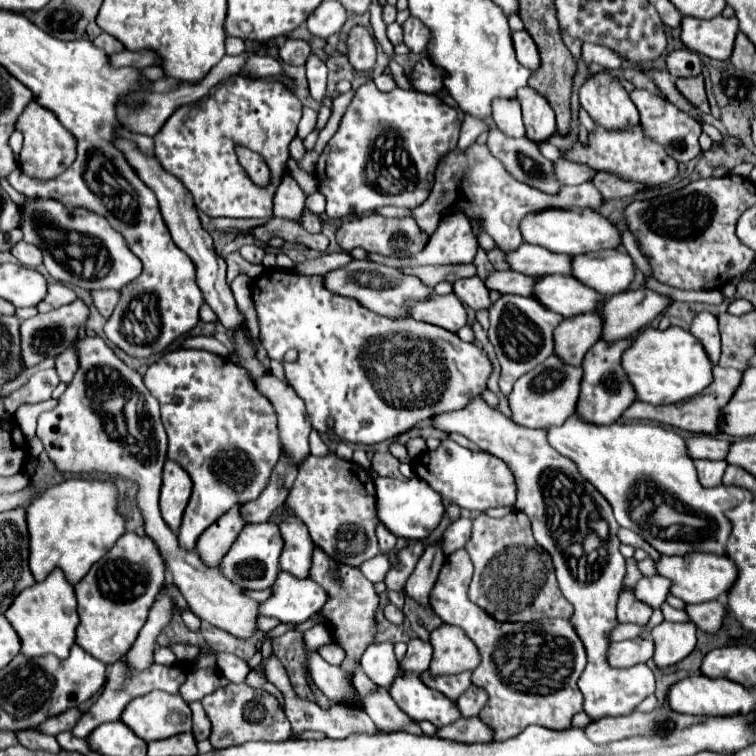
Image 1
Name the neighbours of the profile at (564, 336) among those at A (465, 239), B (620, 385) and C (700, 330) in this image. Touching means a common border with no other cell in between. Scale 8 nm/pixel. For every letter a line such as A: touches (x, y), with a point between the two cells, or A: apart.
A: apart
B: touches (587, 351)
C: apart

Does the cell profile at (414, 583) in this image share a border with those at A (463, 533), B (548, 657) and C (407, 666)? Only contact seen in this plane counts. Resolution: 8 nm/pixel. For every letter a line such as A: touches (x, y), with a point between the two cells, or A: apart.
A: touches (441, 549)
B: touches (436, 581)
C: apart

